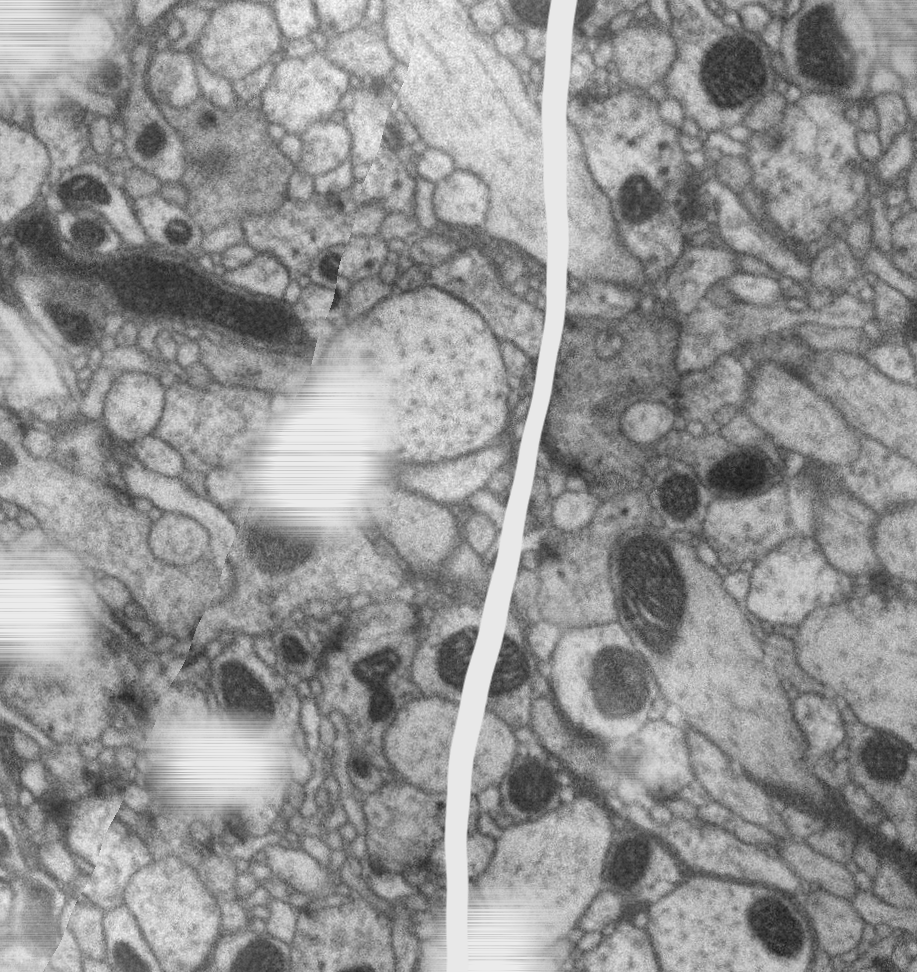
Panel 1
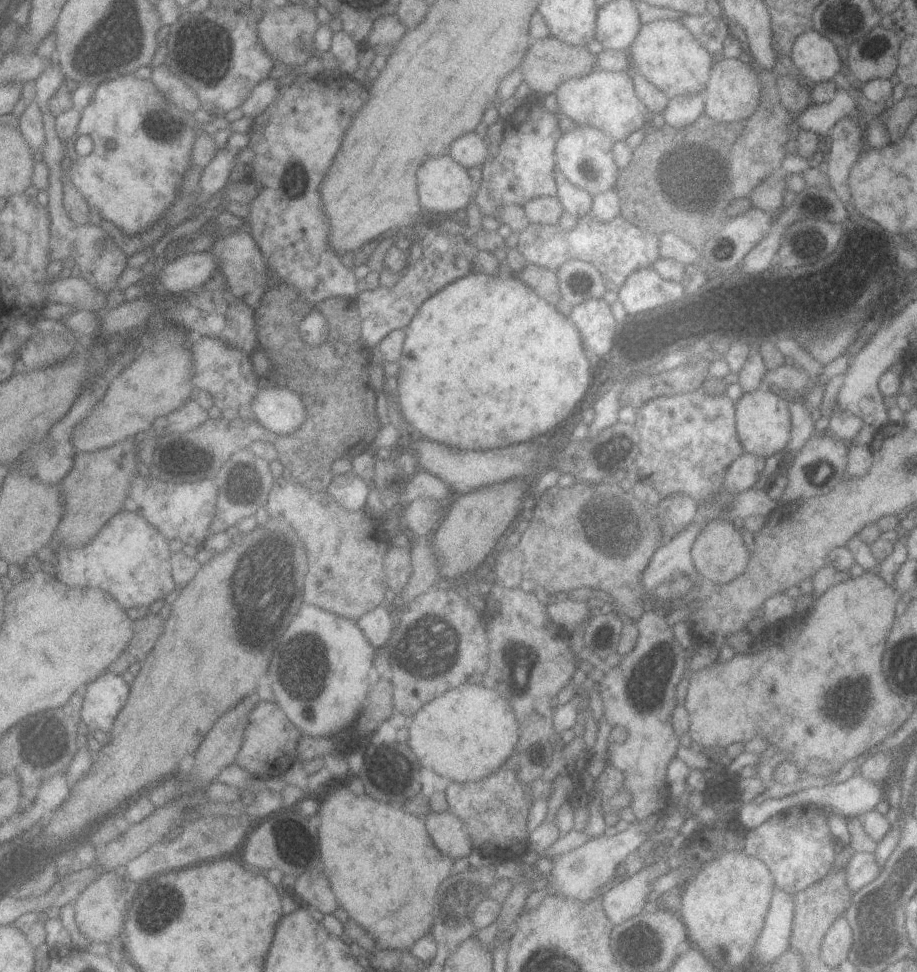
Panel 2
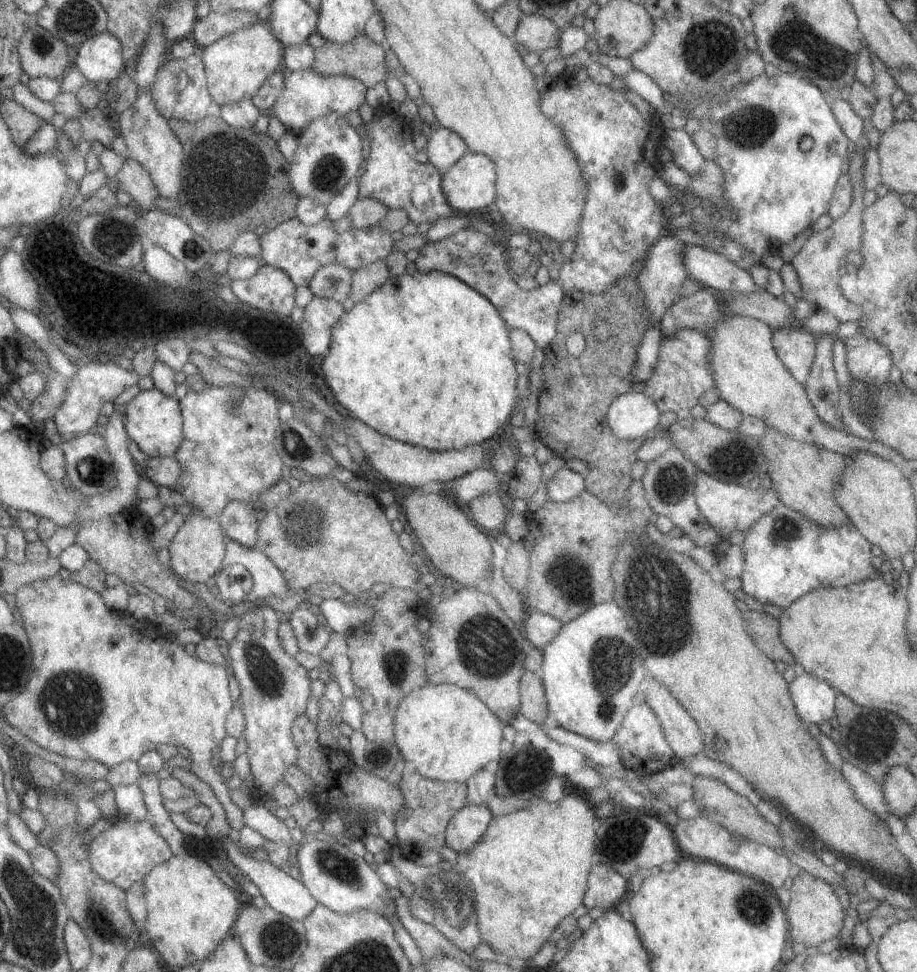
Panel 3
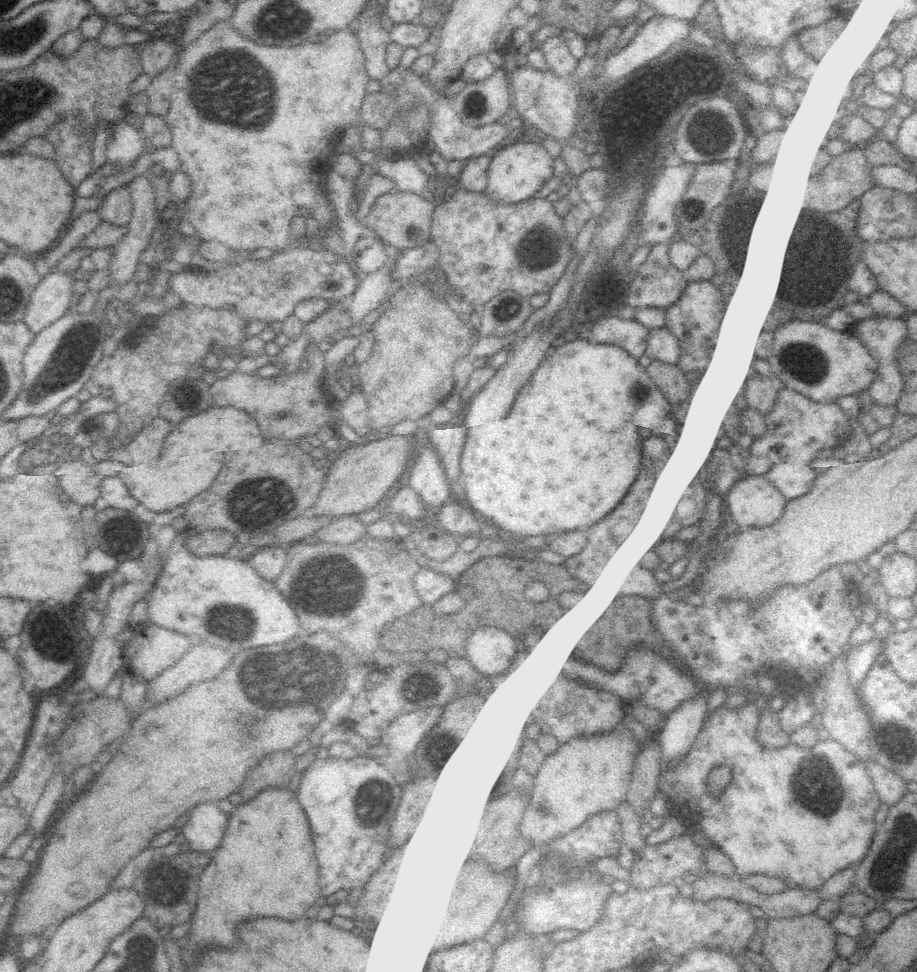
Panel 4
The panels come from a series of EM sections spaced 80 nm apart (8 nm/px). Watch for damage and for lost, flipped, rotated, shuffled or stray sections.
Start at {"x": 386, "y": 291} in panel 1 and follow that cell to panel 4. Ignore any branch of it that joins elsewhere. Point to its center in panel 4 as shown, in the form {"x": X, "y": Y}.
{"x": 673, "y": 384}

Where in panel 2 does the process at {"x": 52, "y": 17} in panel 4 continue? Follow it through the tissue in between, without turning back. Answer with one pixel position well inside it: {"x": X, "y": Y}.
{"x": 876, "y": 914}

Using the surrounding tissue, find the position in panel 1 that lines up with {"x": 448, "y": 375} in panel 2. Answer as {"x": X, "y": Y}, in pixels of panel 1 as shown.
{"x": 455, "y": 388}

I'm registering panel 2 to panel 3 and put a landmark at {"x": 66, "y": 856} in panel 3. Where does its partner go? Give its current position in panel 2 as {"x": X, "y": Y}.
{"x": 850, "y": 856}

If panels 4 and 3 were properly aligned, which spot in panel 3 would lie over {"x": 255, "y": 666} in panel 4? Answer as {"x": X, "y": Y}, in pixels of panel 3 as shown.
{"x": 651, "y": 642}

